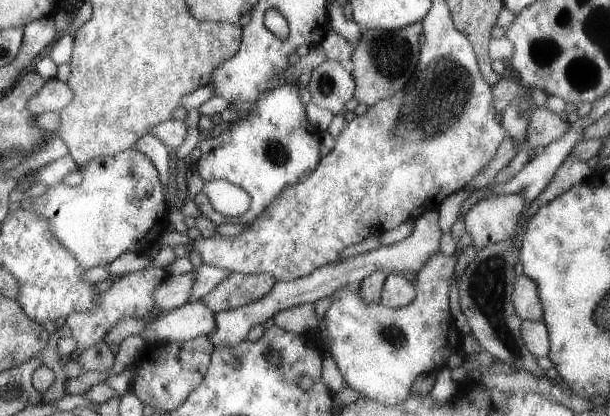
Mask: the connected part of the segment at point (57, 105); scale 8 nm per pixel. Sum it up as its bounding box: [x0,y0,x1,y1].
[27,78,74,116]

